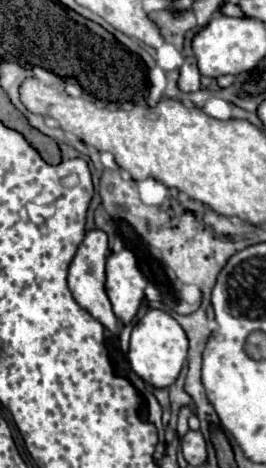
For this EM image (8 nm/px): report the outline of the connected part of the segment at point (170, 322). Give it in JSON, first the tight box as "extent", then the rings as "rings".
{"extent":[128,310,188,388],"rings":[[[148,310],[132,328],[128,364],[132,372],[152,388],[168,388],[176,382],[188,352],[188,338],[182,326],[164,310]]]}

